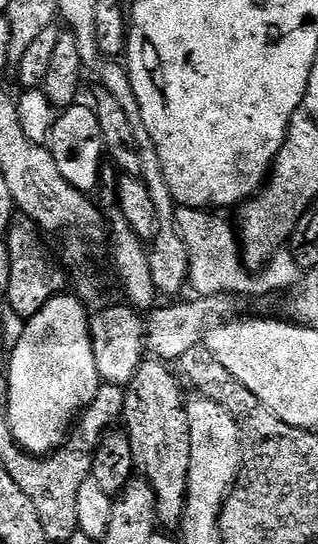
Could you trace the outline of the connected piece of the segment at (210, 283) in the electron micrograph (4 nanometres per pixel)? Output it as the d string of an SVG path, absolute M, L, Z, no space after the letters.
M178 206L176 223L178 233L184 239L188 253L188 284L196 290L198 296L218 297L263 297L269 293L277 293L296 288L299 283L299 270L287 249L278 250L264 269L258 273L245 268L241 258L240 242L236 230L221 217L210 210Z

